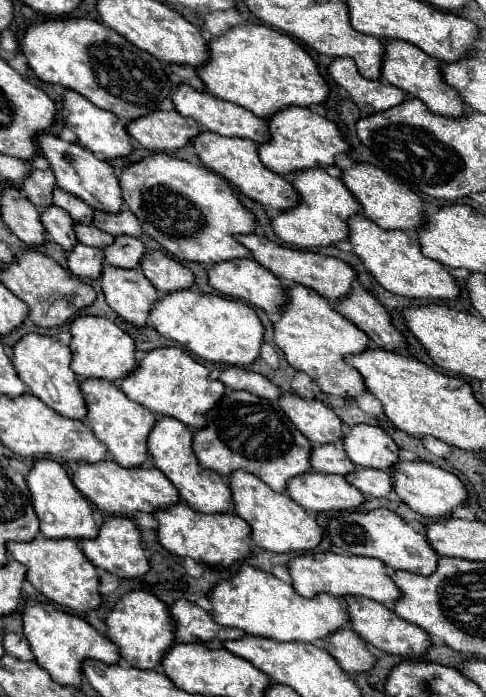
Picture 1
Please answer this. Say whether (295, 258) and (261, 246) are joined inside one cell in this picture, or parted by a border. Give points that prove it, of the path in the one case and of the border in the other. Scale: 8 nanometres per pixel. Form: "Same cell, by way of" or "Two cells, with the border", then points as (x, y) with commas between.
Same cell, by way of (277, 253)

